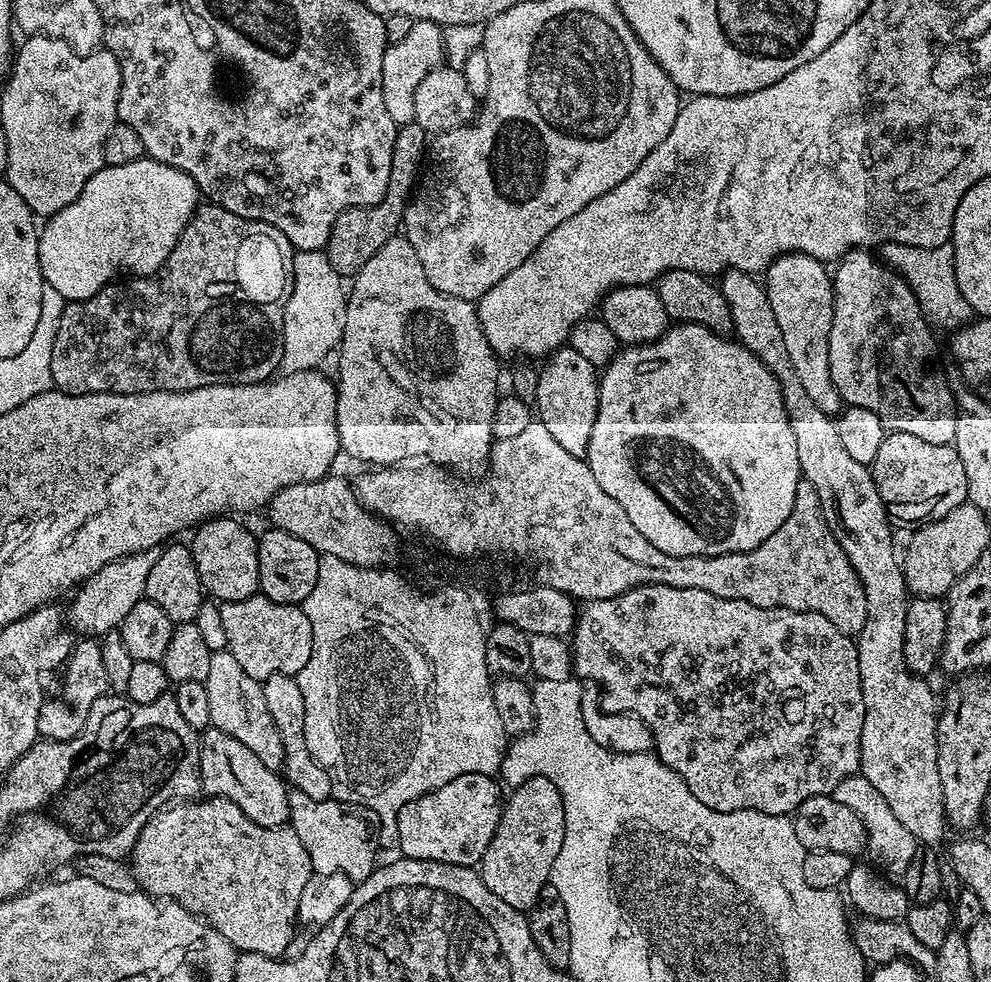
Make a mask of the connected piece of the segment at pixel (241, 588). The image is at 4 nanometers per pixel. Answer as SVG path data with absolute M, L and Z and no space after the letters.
M213 518L195 529L196 537L190 540L194 566L198 570L200 584L213 601L245 600L260 592L260 546L257 533L252 533L244 524L229 518Z

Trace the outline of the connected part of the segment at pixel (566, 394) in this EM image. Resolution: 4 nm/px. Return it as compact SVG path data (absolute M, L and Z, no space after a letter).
M571 346L556 349L551 356L543 361L544 369L539 369L537 382L537 394L534 403L538 420L545 424L551 435L562 445L567 453L579 457L587 457L590 434L594 430L594 418L598 418L598 406L600 405L600 381L598 368L582 358L578 350Z

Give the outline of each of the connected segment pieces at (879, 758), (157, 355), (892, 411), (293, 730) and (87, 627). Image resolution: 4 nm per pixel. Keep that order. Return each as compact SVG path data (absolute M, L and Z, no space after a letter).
M729 270L719 277L718 287L732 315L735 339L750 349L778 382L784 409L794 430L794 442L798 445L801 477L814 486L826 522L864 587L866 622L855 637L862 694L866 702L859 775L864 776L882 798L886 798L898 822L902 822L921 845L936 846L932 844L943 842L946 829L936 745L938 696L932 693L927 684L929 681L911 672L904 661L910 593L904 582L898 548L896 552L892 545L889 509L878 494L871 467L857 462L844 449L838 439L835 419L814 406L798 374L794 374L782 330L774 319L774 310L770 310L770 298L763 283L751 272Z
M219 206L197 211L190 223L182 230L168 262L150 276L132 278L129 284L113 282L93 294L89 300L72 302L67 305L61 319L60 330L53 348L53 385L61 392L75 396L113 392L134 394L135 392L185 392L198 390L215 384L259 384L277 375L284 357L284 307L292 297L296 271L294 249L286 234L261 220L247 220L233 212L225 212Z
M853 250L841 256L834 268L832 276L832 291L836 293L834 302L834 322L830 326L830 338L828 339L828 353L830 354L830 378L834 378L834 386L838 390L841 401L845 405L862 410L870 410L878 414L878 418L884 423L888 432L901 432L902 434L914 434L914 438L922 438L922 442L934 442L935 444L952 444L956 439L956 402L953 389L948 389L948 384L936 373L932 365L932 351L936 344L932 341L932 332L929 321L920 310L919 302L914 298L910 286L898 273L893 272L887 264L872 257L868 250Z
M274 674L263 681L266 706L270 710L270 718L274 718L274 724L280 732L282 746L284 747L283 775L287 783L295 791L306 794L311 800L326 800L332 796L332 775L321 766L310 754L310 746L306 746L306 702L302 702L302 690L298 686L295 676L286 674Z
M147 548L144 552L135 552L102 566L94 575L75 589L76 598L72 602L72 628L84 638L103 638L115 633L120 624L134 610L139 600L145 599L146 578L154 562L158 562L160 548Z

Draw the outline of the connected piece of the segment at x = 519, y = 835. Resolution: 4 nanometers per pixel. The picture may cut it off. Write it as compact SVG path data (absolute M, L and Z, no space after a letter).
M535 776L526 782L515 785L511 789L512 797L507 797L503 805L500 826L496 831L496 839L492 841L483 860L478 865L480 876L486 882L486 886L496 896L496 899L506 902L506 906L514 906L514 910L525 914L532 911L538 902L541 890L549 883L552 875L552 867L558 858L558 854L564 845L564 803L562 794L550 778Z

